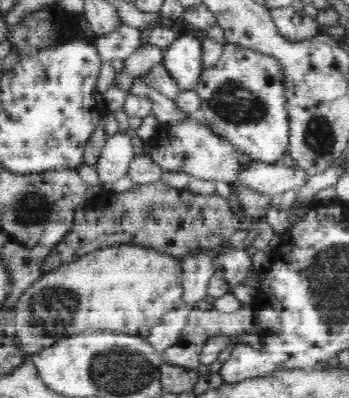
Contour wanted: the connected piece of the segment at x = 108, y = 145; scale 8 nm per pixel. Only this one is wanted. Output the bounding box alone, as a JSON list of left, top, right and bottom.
[95,131,135,189]

